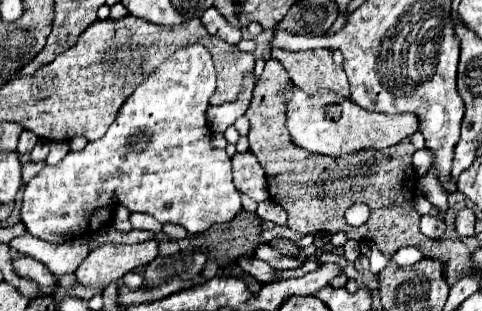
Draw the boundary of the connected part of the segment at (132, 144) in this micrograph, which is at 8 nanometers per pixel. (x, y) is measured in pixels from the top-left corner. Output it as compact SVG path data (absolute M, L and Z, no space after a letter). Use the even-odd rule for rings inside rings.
M200 44L176 50L170 60L156 68L122 104L116 120L100 140L88 142L84 150L68 152L56 166L44 166L42 172L26 184L22 222L28 232L52 244L62 244L74 236L102 228L104 222L112 218L112 206L116 202L124 204L130 212L146 212L162 224L180 224L190 234L204 232L214 222L230 222L242 210L242 204L240 192L232 184L230 156L210 146L212 132L206 124L206 110L214 90L216 72L208 50ZM114 194L118 196L116 202L112 200Z

